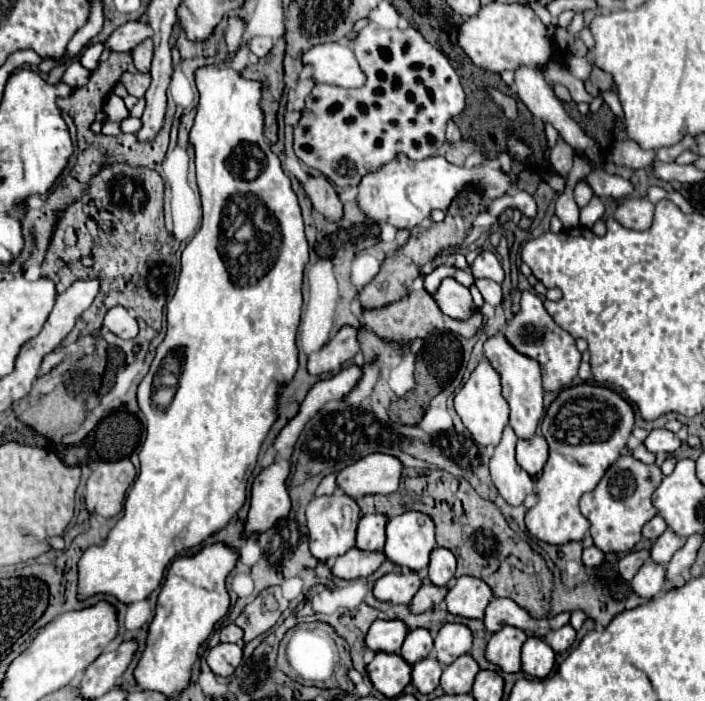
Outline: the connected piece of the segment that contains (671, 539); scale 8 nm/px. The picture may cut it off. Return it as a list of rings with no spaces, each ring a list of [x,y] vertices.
[[[666,529],[666,531],[658,537],[658,541],[652,545],[650,557],[652,557],[656,563],[664,563],[664,565],[666,565],[666,563],[672,559],[672,555],[674,555],[678,549],[682,549],[682,545],[684,545],[684,539],[678,537],[672,529]]]

